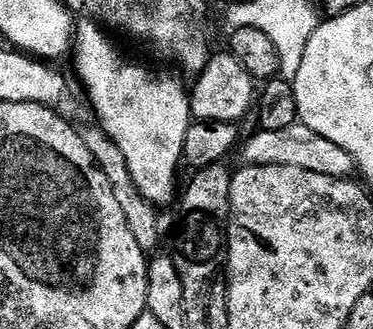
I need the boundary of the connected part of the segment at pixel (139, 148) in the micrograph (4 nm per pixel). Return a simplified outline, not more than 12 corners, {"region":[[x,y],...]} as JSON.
{"region":[[77,22],[72,58],[144,199],[173,206],[187,86]]}

